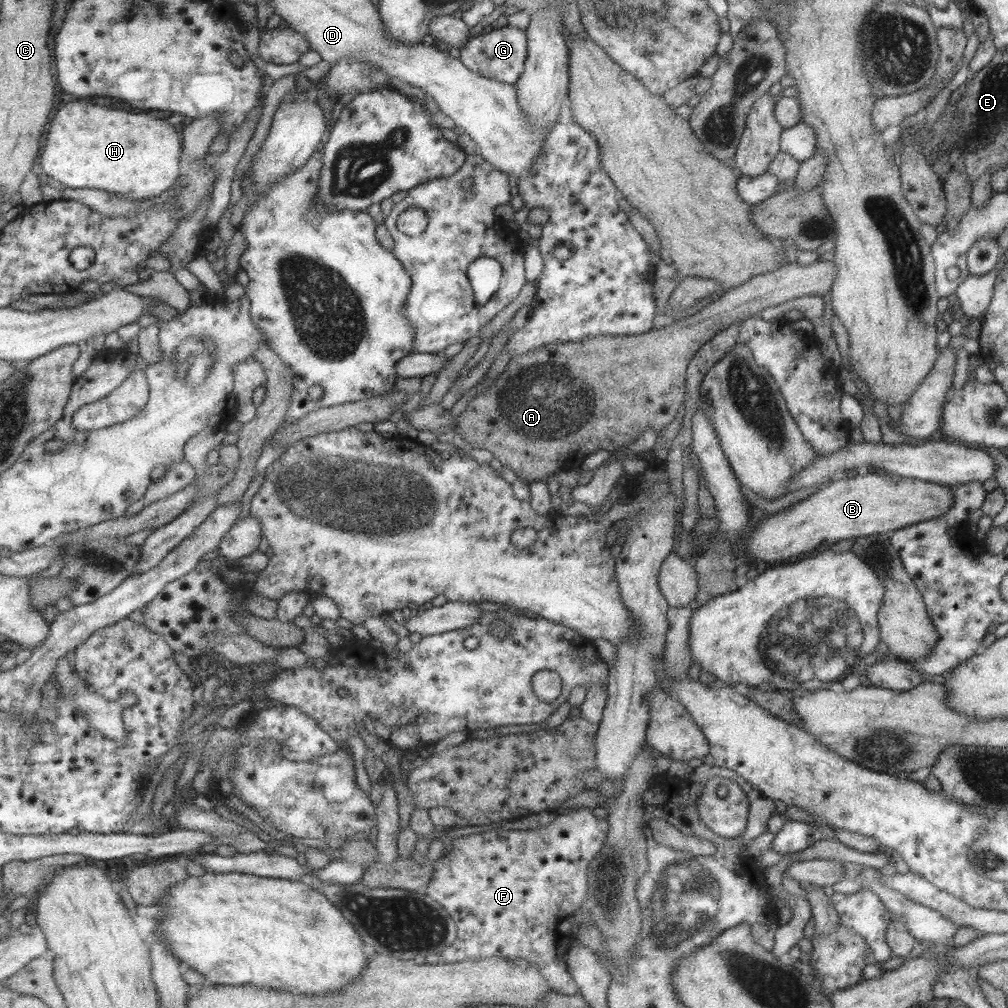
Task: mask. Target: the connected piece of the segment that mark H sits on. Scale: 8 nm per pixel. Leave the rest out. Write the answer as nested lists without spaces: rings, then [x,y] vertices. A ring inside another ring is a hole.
[[[75,99],[73,102],[67,102],[62,108],[59,108],[58,110],[55,111],[55,115],[53,116],[53,120],[49,122],[49,130],[47,130],[47,136],[45,136],[45,146],[43,146],[43,150],[41,150],[41,154],[39,157],[39,166],[41,167],[41,170],[52,180],[57,180],[57,182],[61,183],[65,187],[69,188],[76,188],[76,189],[101,189],[101,190],[106,190],[107,193],[115,193],[118,197],[129,197],[130,199],[137,199],[138,201],[146,199],[146,198],[151,198],[151,197],[156,197],[157,195],[160,195],[163,190],[168,189],[169,187],[172,186],[173,181],[175,180],[175,177],[179,174],[181,174],[182,170],[182,162],[180,159],[180,150],[181,150],[181,145],[180,145],[180,135],[177,134],[177,130],[175,130],[174,126],[171,126],[171,124],[167,124],[167,121],[163,122],[163,120],[159,120],[159,118],[153,118],[151,114],[135,114],[132,111],[127,111],[127,110],[122,110],[121,108],[113,108],[113,106],[118,106],[118,105],[109,105],[109,106],[101,106],[101,105],[96,105],[91,103],[91,100],[89,99]]]

